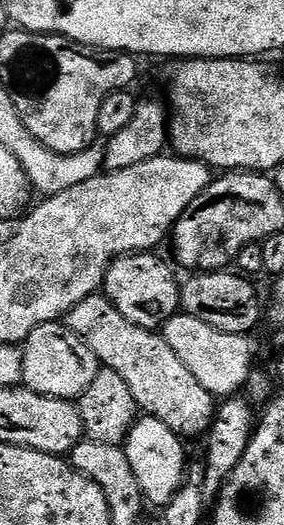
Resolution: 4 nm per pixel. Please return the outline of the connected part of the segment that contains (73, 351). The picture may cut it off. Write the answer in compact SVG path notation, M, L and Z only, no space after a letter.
M63 321L34 328L22 344L22 349L23 385L42 396L79 399L86 392L86 388L90 388L90 380L94 380L96 373L102 369L94 352L90 352L90 348L86 348L86 344L82 344L82 340L74 336L74 332Z

